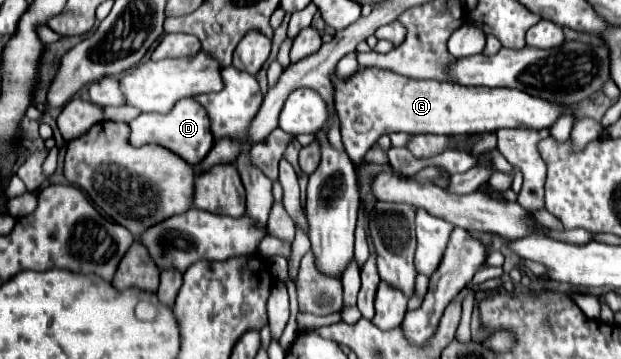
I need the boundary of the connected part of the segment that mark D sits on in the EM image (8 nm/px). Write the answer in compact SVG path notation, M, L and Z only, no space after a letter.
M181 99L173 113L161 115L161 113L141 113L137 119L133 119L129 123L131 127L131 143L135 147L147 145L147 143L159 143L167 149L171 149L173 153L177 153L179 157L183 157L185 161L189 161L189 165L199 165L205 159L205 153L209 153L209 149L213 147L213 135L209 129L209 115L205 113L205 109L201 109L201 105L197 105L195 99Z

